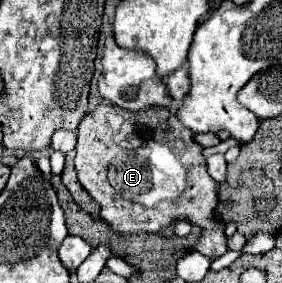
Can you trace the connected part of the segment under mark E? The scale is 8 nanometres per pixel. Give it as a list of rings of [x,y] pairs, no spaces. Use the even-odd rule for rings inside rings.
[[[100,104],[94,112],[80,120],[76,132],[76,172],[80,184],[100,204],[100,218],[118,234],[158,232],[177,220],[190,220],[204,228],[202,238],[194,249],[210,260],[220,258],[226,252],[226,236],[222,224],[214,218],[216,206],[216,182],[206,172],[202,148],[194,142],[192,132],[178,122],[178,118],[166,108],[146,108],[142,112],[126,112],[124,108]]]

